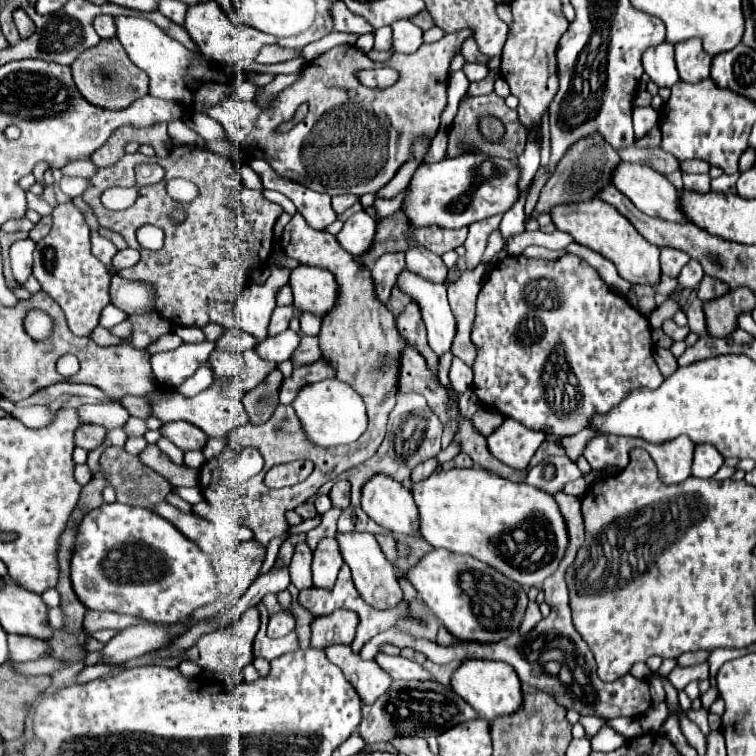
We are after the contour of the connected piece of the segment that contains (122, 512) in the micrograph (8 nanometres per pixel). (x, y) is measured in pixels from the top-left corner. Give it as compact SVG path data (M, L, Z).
M104 503L102 507L86 513L86 519L78 525L76 547L70 561L70 579L72 589L84 607L92 611L132 615L150 623L180 623L196 609L220 599L222 595L216 571L196 543L186 539L170 521L150 509L138 509L122 503Z

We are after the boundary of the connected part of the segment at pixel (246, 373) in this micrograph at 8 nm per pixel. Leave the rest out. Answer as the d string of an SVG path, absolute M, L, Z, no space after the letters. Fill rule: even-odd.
M256 351L244 353L244 369L242 369L242 393L254 389L258 383L262 383L270 371L278 369L278 363L266 363L262 357L258 357Z

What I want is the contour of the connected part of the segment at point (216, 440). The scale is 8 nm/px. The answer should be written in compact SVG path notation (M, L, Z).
M210 437L206 447L202 449L202 453L204 453L206 459L214 459L214 457L218 457L222 453L224 447L226 447L226 437Z

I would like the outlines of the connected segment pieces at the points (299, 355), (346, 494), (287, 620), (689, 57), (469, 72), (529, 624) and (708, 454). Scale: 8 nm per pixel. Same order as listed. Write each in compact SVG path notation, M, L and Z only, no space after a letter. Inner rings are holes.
M302 335L300 347L292 355L292 363L294 365L310 365L310 363L318 361L320 357L322 357L322 351L318 347L318 337L306 337L306 335Z
M336 481L330 489L332 505L338 509L346 509L350 505L350 483L348 481Z
M288 611L272 613L268 619L268 637L284 637L294 631L294 617Z
M690 39L676 45L676 67L682 81L698 83L702 79L708 79L710 65L712 57L706 55L700 39Z
M466 63L462 71L466 73L466 77L468 77L470 81L482 81L482 79L488 75L488 67L476 67L476 65L472 65L472 63Z
M530 601L528 609L526 609L526 615L524 615L524 621L522 621L522 627L520 627L520 631L522 631L522 633L526 633L526 631L532 631L532 629L538 625L538 621L540 621L540 619L542 619L542 615L540 615L538 603Z
M710 443L694 447L694 463L692 463L694 477L710 479L722 465L724 465L724 457Z

